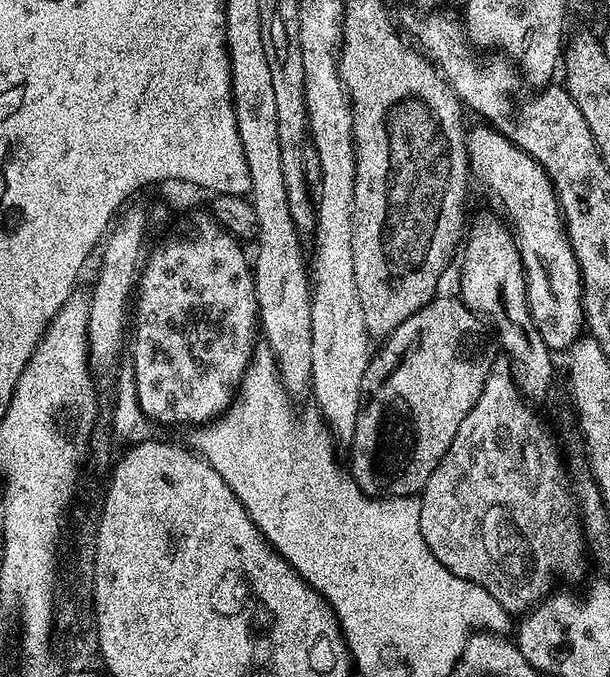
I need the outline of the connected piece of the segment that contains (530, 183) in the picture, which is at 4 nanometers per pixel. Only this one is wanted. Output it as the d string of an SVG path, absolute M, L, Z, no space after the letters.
M476 128L467 133L468 162L473 177L480 179L480 184L496 199L499 211L506 217L520 248L520 257L524 263L524 277L528 280L528 305L534 318L534 326L538 326L538 334L542 334L542 342L551 348L553 353L571 349L580 339L586 328L584 318L584 286L580 279L580 267L576 261L574 250L568 241L568 230L564 227L564 217L560 211L560 200L556 196L556 187L552 179L542 170L542 166L530 154L526 154L507 135L504 136L496 128Z

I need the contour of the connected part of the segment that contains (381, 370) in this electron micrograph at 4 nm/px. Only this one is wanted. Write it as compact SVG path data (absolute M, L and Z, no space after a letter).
M443 294L437 295L425 308L420 308L410 318L406 318L406 322L402 322L402 326L398 326L394 329L381 344L384 345L381 346L380 353L378 353L377 356L375 353L375 355L369 359L368 369L364 375L366 399L360 405L358 426L354 430L354 438L350 445L350 451L352 451L352 468L350 464L350 475L358 487L364 491L365 496L373 498L393 498L398 496L415 497L417 494L423 493L430 474L434 474L434 470L440 465L442 458L450 450L450 446L454 442L454 436L458 434L458 428L462 426L462 422L466 416L474 410L474 406L482 394L484 383L494 363L494 355L492 356L494 344L490 339L490 332L486 327L485 321L481 320L479 316L474 315L455 295L443 296Z

